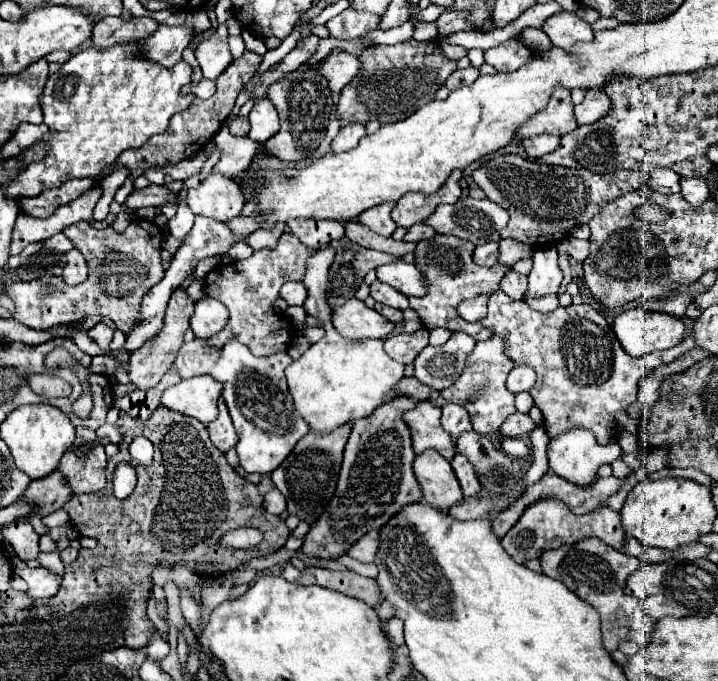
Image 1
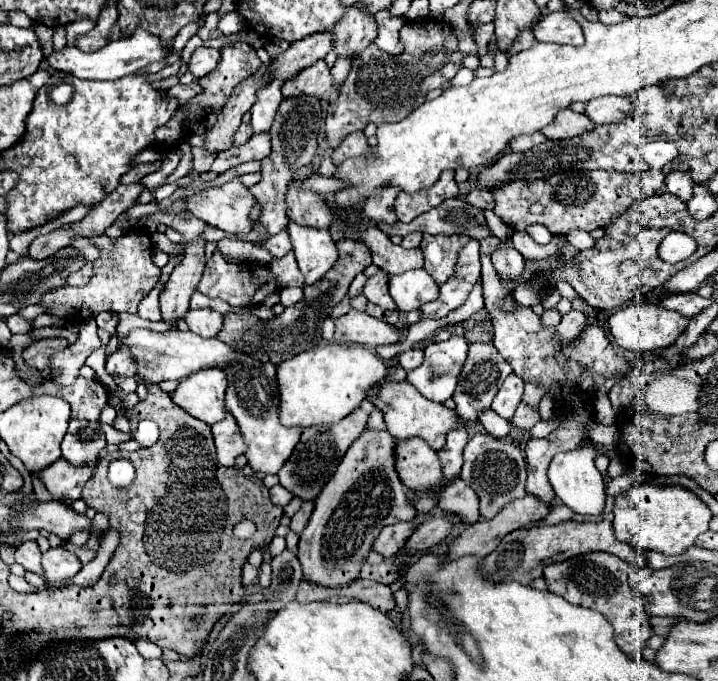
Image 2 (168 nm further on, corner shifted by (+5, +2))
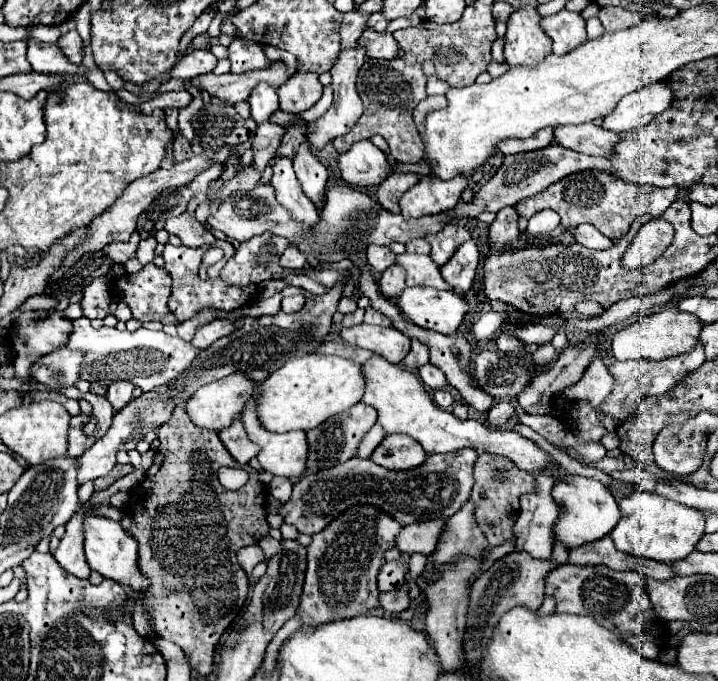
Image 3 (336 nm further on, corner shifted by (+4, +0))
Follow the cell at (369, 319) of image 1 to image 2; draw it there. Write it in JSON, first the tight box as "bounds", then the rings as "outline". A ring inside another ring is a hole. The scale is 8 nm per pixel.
{"bounds":[334,308,400,348],"outline":[[[350,308],[348,314],[334,320],[336,332],[334,342],[336,344],[364,344],[368,348],[376,348],[380,344],[394,344],[400,338],[400,332],[392,324],[384,324],[378,318],[372,318],[366,312]]]}

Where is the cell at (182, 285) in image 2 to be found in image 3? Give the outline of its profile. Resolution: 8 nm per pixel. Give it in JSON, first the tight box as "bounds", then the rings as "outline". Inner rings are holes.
{"bounds":[165,212,215,248],"outline":[[[183,212],[181,216],[169,220],[165,224],[165,230],[169,234],[177,234],[181,238],[181,242],[191,248],[209,246],[215,242],[215,236],[201,222],[197,222],[195,216],[191,216],[189,212]]]}

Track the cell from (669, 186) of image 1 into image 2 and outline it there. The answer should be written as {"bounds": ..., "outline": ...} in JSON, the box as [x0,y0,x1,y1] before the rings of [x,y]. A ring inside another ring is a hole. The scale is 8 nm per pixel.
{"bounds":[664,170,694,202],"outline":[[[676,170],[676,172],[670,172],[670,174],[666,176],[664,186],[666,186],[666,190],[668,190],[670,194],[674,194],[674,196],[678,196],[680,200],[688,202],[688,198],[692,196],[692,186],[694,186],[694,182],[692,182],[692,178],[688,178],[688,174]]]}

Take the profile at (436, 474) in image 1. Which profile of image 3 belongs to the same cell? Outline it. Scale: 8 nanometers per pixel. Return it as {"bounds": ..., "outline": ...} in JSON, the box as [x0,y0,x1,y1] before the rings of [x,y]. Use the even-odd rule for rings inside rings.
{"bounds":[371,436,427,470],"outline":[[[385,436],[371,454],[373,462],[393,470],[417,468],[425,458],[427,454],[421,444],[417,444],[417,440],[409,440],[409,436]]]}

